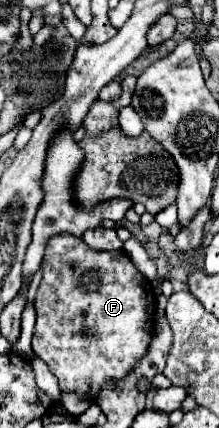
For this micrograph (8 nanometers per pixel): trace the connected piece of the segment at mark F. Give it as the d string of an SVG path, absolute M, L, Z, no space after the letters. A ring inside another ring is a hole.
M56 234L48 240L44 252L44 276L36 292L36 328L32 336L32 350L58 378L60 390L78 392L88 402L94 402L102 384L122 378L146 354L154 334L154 300L156 296L150 280L146 280L134 268L124 250L90 250L86 244L82 244L80 236ZM88 270L98 272L102 282L100 290L92 294L86 294L78 288L78 280Z

